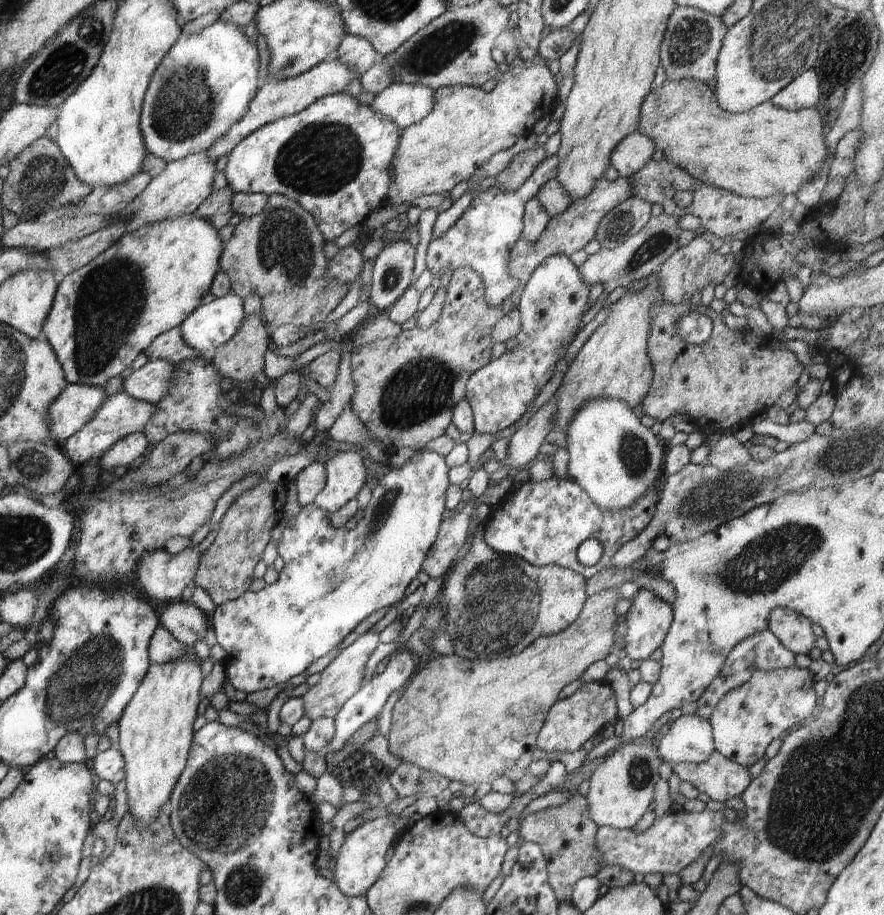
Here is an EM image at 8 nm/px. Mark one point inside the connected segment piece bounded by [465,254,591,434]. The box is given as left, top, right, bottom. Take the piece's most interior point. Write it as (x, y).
(552, 304)

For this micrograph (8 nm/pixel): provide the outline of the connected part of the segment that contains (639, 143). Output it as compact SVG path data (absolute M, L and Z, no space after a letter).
M634 131L616 144L616 148L610 154L610 166L618 172L619 176L629 178L652 160L654 152L656 152L654 141Z

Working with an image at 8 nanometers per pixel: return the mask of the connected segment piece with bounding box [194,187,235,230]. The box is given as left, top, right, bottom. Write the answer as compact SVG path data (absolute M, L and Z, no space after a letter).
M228 187L224 188L224 190L216 190L196 208L194 214L202 218L202 220L208 220L216 230L219 230L222 226L229 224L230 218L234 216L232 206L230 206L234 194L235 192L232 192Z

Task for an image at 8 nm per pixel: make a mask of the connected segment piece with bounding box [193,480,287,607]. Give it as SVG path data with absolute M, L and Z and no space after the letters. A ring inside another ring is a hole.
M262 481L256 488L242 493L227 509L212 536L212 544L203 553L194 576L194 584L202 588L215 606L242 596L254 579L254 568L262 560L264 548L271 540L270 531L276 524L275 515L286 504L286 488L281 484Z

